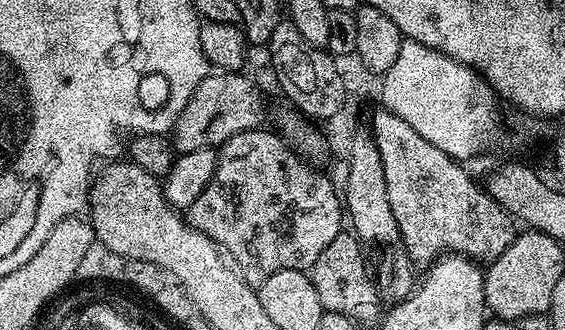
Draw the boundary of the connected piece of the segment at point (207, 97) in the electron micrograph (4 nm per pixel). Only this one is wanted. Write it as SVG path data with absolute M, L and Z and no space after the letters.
M211 71L192 94L188 106L180 114L172 129L172 147L181 154L205 148L217 149L228 138L244 134L253 128L263 127L266 116L266 104L262 101L262 92L241 71Z

